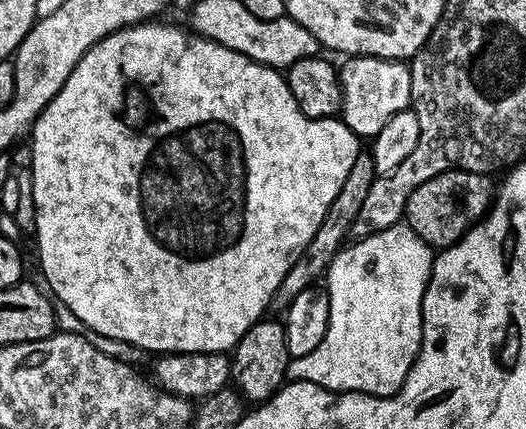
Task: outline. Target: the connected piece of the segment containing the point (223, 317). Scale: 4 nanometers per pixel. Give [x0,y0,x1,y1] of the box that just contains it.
[29,19,361,355]

